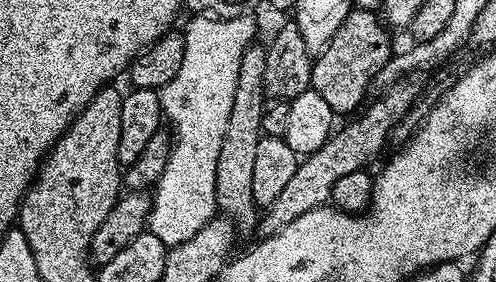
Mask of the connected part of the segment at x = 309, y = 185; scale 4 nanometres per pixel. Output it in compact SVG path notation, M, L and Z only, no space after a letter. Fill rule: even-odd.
M397 83L383 95L377 96L380 98L372 106L369 104L363 112L353 116L349 120L353 120L349 125L342 129L337 128L327 143L318 147L318 151L307 154L299 162L297 170L291 176L290 183L263 210L258 221L258 229L261 234L267 235L282 231L282 227L286 227L286 223L298 219L298 215L306 215L306 211L314 211L321 205L329 204L333 200L332 192L338 179L370 166L368 164L383 151L384 144L387 143L388 136L392 133L392 128L395 125L399 126L415 106L412 104L416 101L416 89L412 85L404 84L408 83Z

